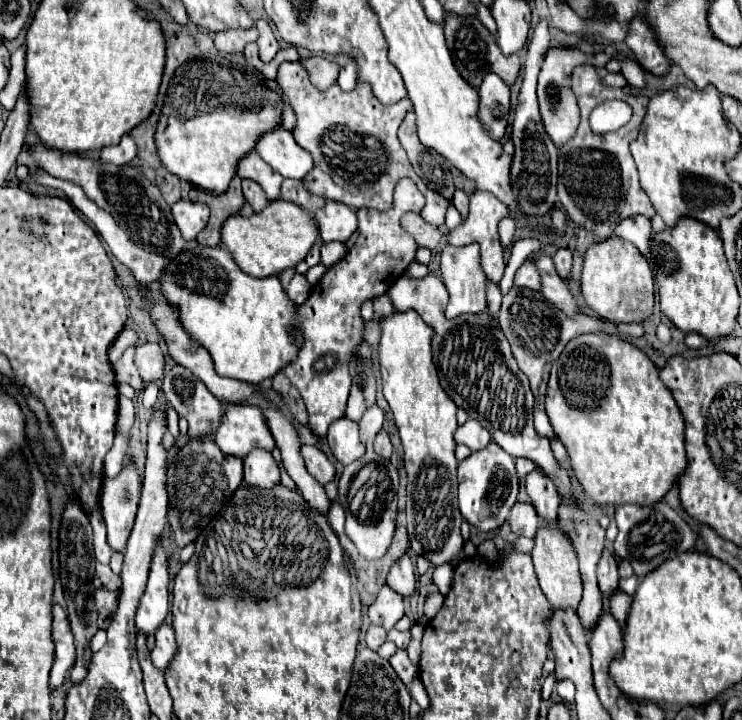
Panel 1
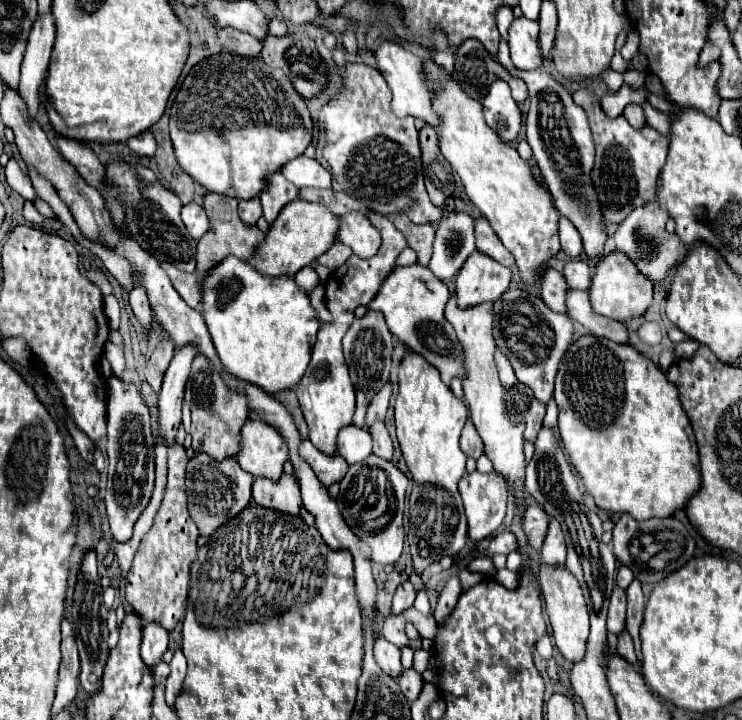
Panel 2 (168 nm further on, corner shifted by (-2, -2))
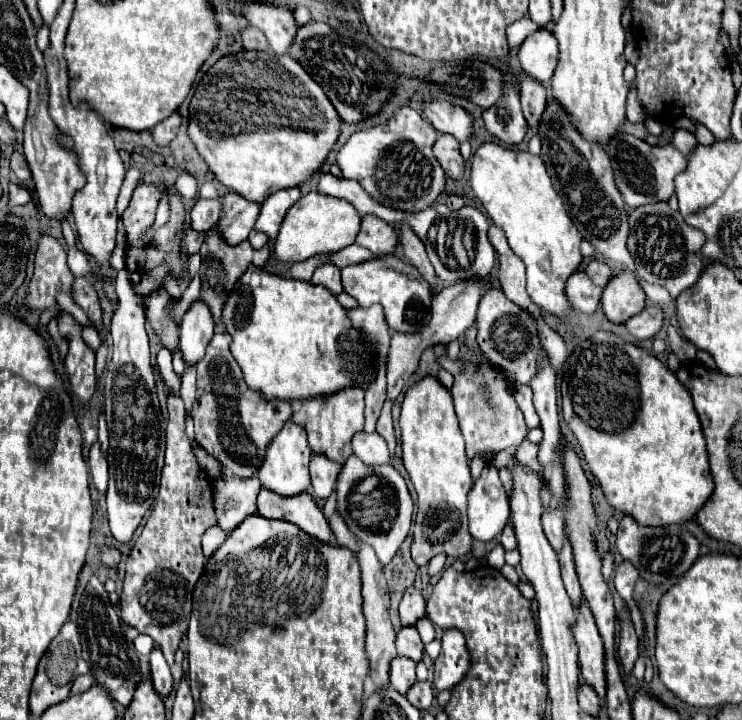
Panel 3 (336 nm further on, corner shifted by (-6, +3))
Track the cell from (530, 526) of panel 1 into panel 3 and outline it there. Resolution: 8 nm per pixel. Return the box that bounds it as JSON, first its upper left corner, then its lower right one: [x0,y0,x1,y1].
[541,509,565,553]

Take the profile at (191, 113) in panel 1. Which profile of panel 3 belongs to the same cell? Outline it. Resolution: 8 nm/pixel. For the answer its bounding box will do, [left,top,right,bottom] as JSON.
[187,51,341,203]

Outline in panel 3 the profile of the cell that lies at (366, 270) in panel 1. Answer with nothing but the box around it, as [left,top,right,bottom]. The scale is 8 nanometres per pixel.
[293,387,363,463]

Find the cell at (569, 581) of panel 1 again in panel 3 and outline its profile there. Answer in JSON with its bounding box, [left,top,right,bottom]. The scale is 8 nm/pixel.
[573,601,605,697]

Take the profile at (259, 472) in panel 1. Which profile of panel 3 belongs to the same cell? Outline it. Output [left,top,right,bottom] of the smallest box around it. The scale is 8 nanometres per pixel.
[259,489,335,545]

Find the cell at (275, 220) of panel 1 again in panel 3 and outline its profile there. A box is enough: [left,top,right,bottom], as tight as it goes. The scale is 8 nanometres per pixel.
[273,193,363,263]

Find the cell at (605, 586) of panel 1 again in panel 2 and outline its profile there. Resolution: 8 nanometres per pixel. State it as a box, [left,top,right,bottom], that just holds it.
[607,586,625,634]

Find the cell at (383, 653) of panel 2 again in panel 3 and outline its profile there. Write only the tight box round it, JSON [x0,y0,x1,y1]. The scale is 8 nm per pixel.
[391,657,415,695]

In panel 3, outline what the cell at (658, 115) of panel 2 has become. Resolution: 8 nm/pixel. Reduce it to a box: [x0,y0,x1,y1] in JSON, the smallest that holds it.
[673,129,699,155]

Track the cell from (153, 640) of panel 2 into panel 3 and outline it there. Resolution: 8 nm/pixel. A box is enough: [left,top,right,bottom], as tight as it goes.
[151,647,173,699]

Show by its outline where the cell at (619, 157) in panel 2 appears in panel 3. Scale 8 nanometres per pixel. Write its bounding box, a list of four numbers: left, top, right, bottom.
[607,133,687,207]

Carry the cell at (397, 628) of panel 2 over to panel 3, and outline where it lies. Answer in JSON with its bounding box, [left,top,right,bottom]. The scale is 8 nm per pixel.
[397,627,423,663]

